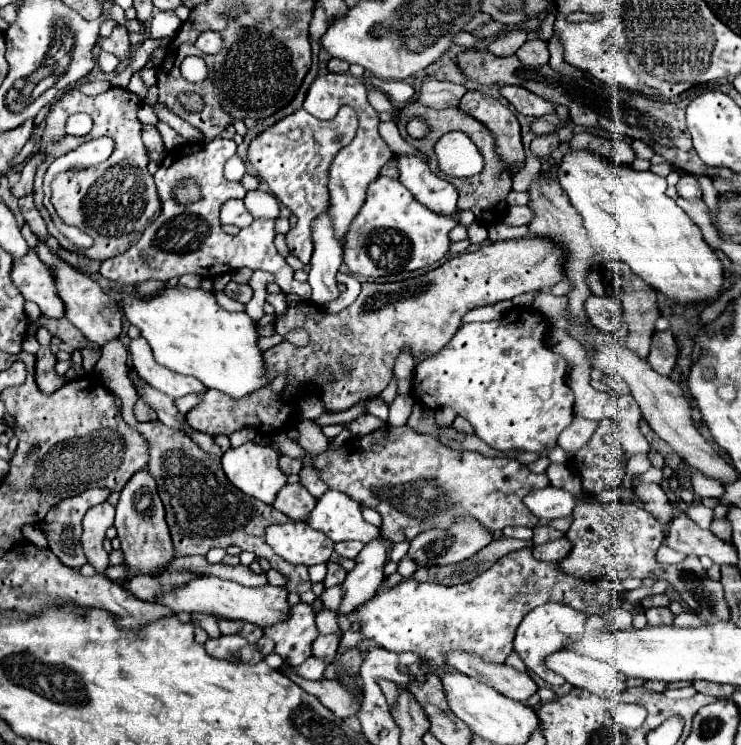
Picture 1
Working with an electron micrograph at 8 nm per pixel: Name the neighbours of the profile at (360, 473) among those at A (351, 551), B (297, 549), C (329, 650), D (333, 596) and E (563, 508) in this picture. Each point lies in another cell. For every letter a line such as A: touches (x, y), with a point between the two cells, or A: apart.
A: apart
B: apart
C: apart
D: apart
E: touches (527, 506)

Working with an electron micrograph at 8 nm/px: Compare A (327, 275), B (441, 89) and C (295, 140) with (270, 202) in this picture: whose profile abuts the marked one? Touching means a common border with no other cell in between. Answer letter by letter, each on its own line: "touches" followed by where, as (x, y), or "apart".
A: apart
B: apart
C: touches (273, 195)

